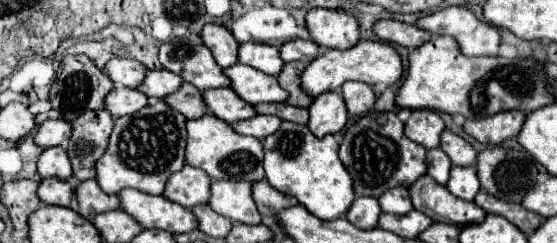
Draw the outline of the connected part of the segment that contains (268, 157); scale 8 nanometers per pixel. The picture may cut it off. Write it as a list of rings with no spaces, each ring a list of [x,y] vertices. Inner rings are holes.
[[[284,122],[276,134],[264,138],[264,170],[270,186],[294,196],[320,220],[344,216],[344,212],[348,212],[348,204],[354,200],[352,178],[338,158],[338,142],[332,134],[316,138],[306,126]]]

